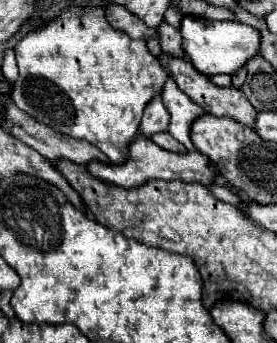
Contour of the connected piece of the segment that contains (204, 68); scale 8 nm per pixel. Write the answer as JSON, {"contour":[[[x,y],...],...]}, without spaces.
{"contour":[[[184,16],[180,22],[180,34],[182,34],[182,50],[186,58],[194,64],[194,68],[206,76],[216,74],[234,74],[238,68],[242,68],[252,56],[258,54],[260,48],[260,34],[252,26],[246,26],[236,20],[224,20],[214,22],[206,18],[194,18]]]}

